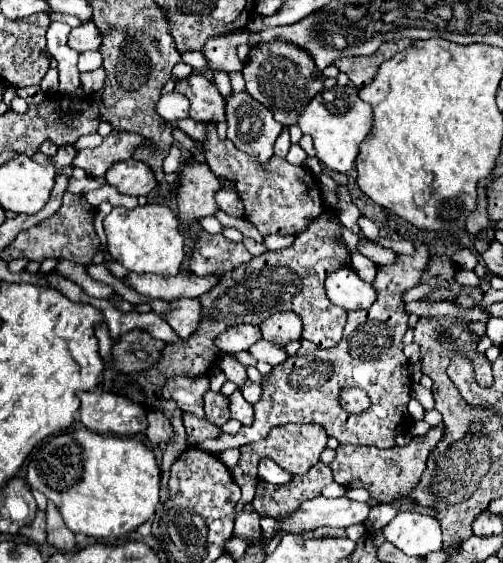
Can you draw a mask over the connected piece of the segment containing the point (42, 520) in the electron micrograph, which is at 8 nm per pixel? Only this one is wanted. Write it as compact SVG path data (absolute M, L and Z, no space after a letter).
M38 511L32 525L28 525L26 529L20 529L20 535L24 535L34 545L46 543L46 515L42 511Z

